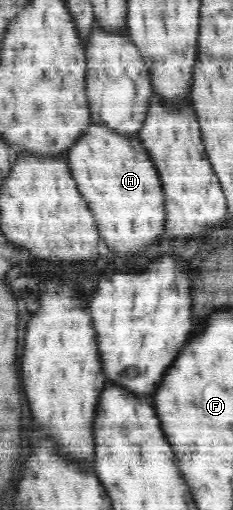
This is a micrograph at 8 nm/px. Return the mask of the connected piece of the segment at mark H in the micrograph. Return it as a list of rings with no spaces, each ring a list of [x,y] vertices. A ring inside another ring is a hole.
[[[92,123],[72,145],[67,162],[81,197],[98,223],[100,236],[110,247],[109,251],[120,253],[126,261],[133,261],[134,253],[148,249],[158,235],[165,233],[164,192],[156,166],[138,137],[121,137]]]

